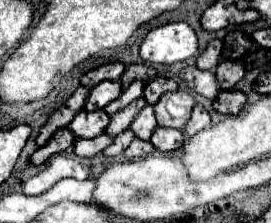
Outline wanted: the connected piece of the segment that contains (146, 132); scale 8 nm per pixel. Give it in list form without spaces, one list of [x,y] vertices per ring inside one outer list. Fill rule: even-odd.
[[[146,106],[130,124],[130,130],[140,138],[140,140],[150,140],[152,132],[156,130],[156,116],[154,116],[154,106]]]

